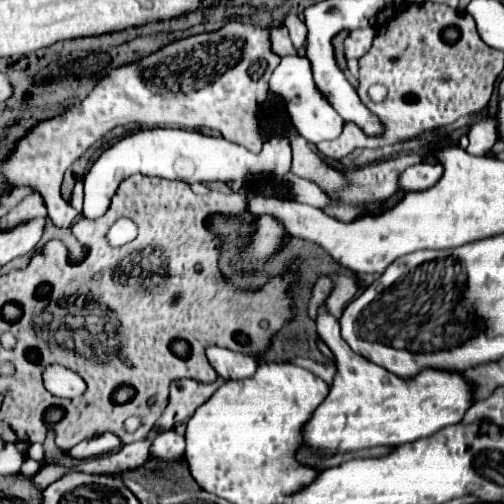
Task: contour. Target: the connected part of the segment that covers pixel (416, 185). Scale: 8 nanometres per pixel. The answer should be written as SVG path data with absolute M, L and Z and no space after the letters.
M418 163L408 167L406 171L400 173L398 177L398 189L408 193L408 191L424 191L430 189L432 185L438 183L442 177L442 165L428 165L428 163Z

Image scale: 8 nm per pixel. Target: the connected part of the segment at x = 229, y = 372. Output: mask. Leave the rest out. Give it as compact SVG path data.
M208 347L206 355L222 379L246 379L254 375L258 367L258 361L254 357L230 349L222 349L222 347Z

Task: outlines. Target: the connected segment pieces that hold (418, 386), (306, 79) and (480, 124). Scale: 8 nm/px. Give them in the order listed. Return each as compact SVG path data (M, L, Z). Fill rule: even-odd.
M326 307L320 309L316 323L318 323L320 339L334 353L336 375L334 375L334 383L330 387L330 395L314 411L314 419L308 421L308 425L304 429L306 447L310 447L314 451L324 451L324 453L346 453L346 451L358 451L358 449L378 447L378 445L394 447L394 445L410 443L410 441L416 441L416 439L422 439L422 437L430 437L438 429L460 423L462 417L466 415L466 411L472 407L472 403L474 403L474 383L470 379L462 377L462 373L458 373L458 371L450 373L450 371L442 371L442 369L422 369L412 379L396 377L388 369L382 369L378 365L374 365L372 361L354 353L348 347L348 343L340 337L340 325L332 315L326 313Z
M304 55L282 57L280 65L276 67L276 71L270 79L270 91L280 95L286 101L286 111L288 111L288 117L290 117L296 133L302 135L308 143L318 145L322 141L338 139L342 135L346 121L338 115L338 111L330 105L330 101L314 85L312 67L310 67L308 57L304 57Z
M478 113L470 125L470 131L468 131L468 139L470 139L470 145L468 145L468 153L472 155L488 155L488 151L492 149L492 145L498 141L498 135L496 135L496 121L488 115L488 113Z

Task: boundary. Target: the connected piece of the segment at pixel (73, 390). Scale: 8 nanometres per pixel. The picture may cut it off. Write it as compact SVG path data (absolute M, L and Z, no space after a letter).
M62 365L46 367L44 385L54 395L66 397L66 399L74 399L74 397L78 397L78 395L82 395L86 391L86 383L74 371L64 369Z

